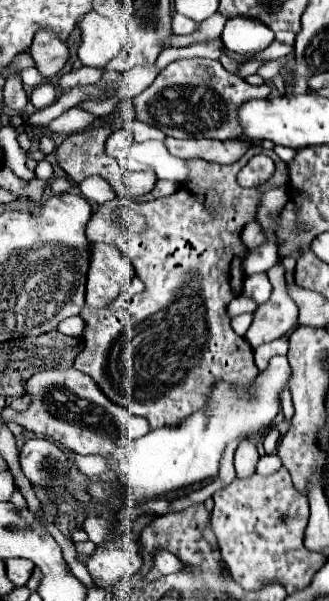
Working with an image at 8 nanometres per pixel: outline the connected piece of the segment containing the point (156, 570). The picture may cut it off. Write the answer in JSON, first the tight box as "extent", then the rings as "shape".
{"extent":[145,549,181,581],"shape":[[[159,549],[157,553],[153,553],[151,569],[145,578],[153,581],[167,573],[177,573],[177,571],[181,571],[181,563],[177,561],[177,557],[173,553],[167,553],[167,549]]]}

